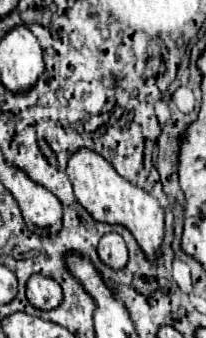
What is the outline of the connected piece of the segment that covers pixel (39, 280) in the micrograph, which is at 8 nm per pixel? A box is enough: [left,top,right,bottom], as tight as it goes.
[27,275,63,309]

